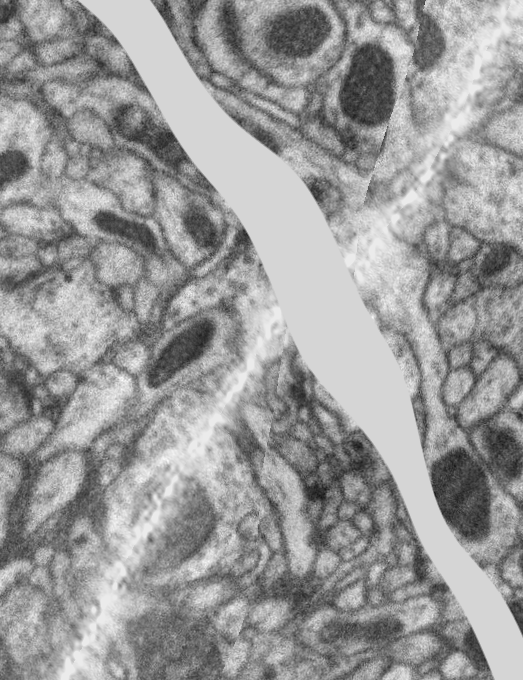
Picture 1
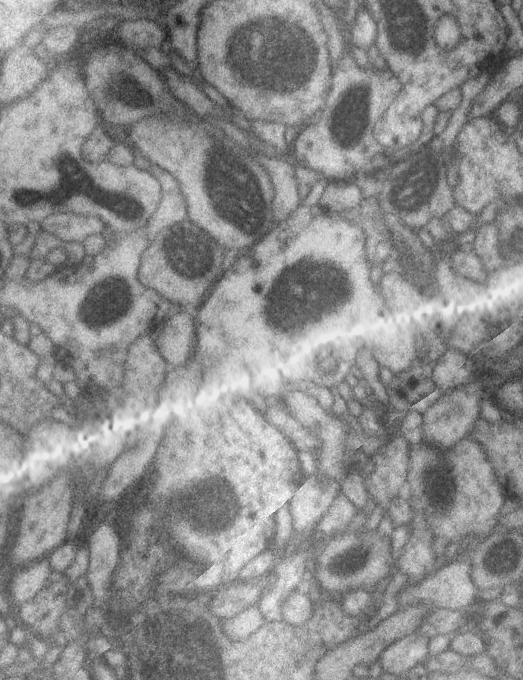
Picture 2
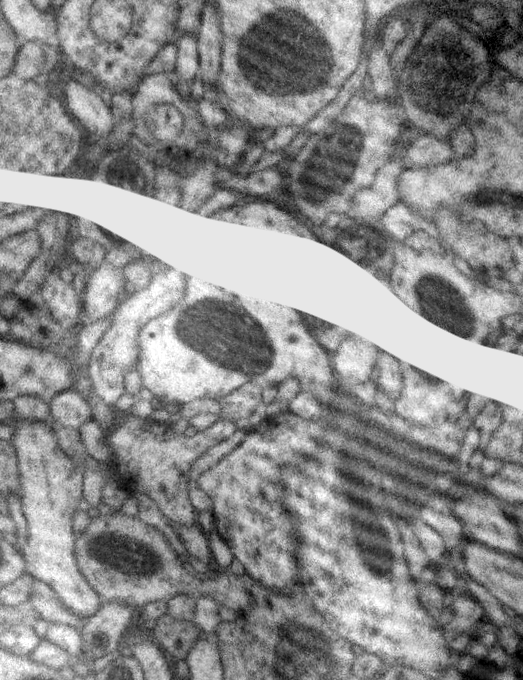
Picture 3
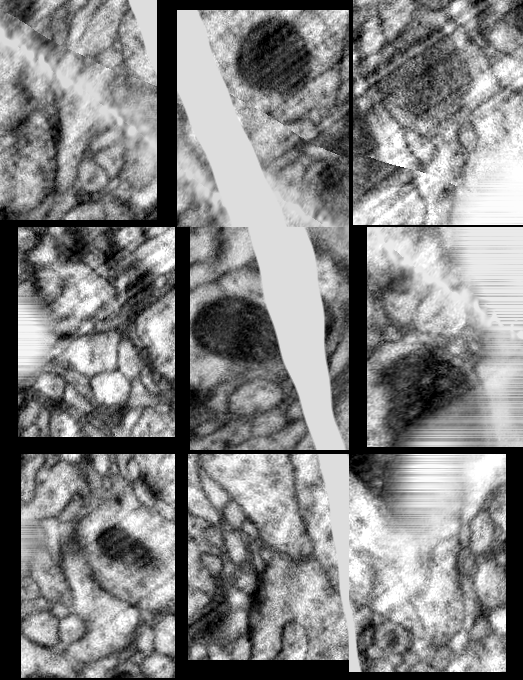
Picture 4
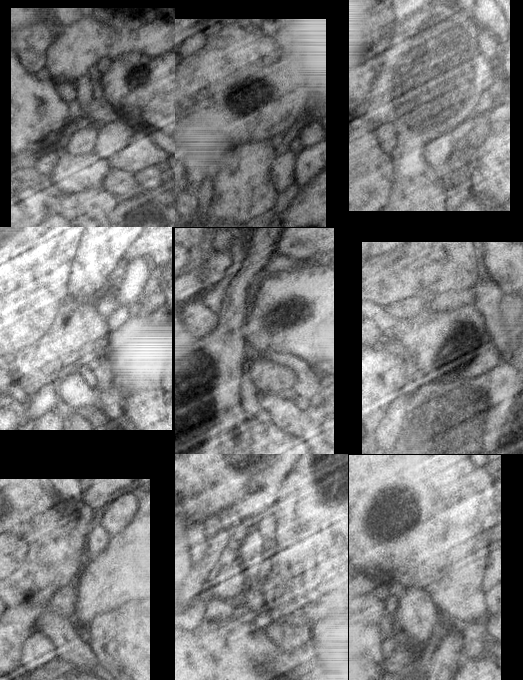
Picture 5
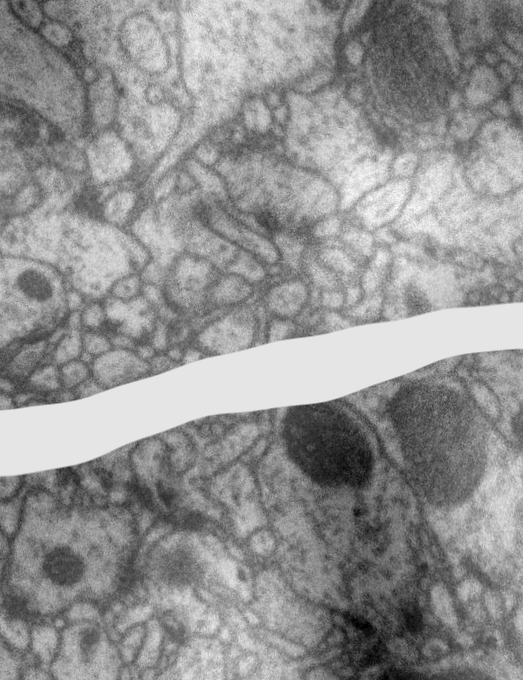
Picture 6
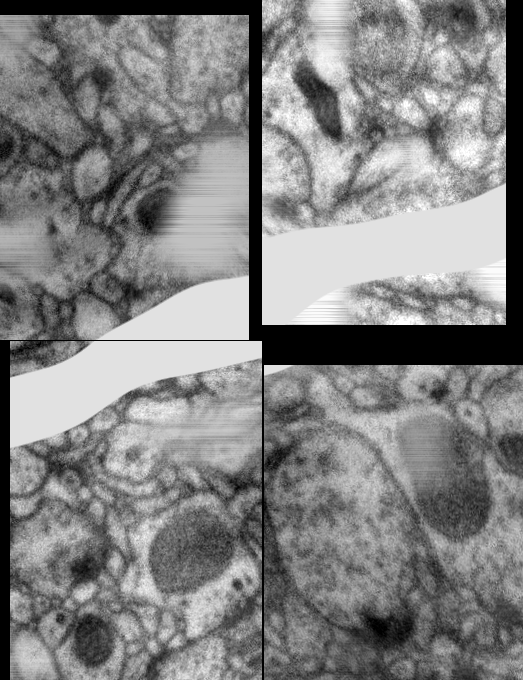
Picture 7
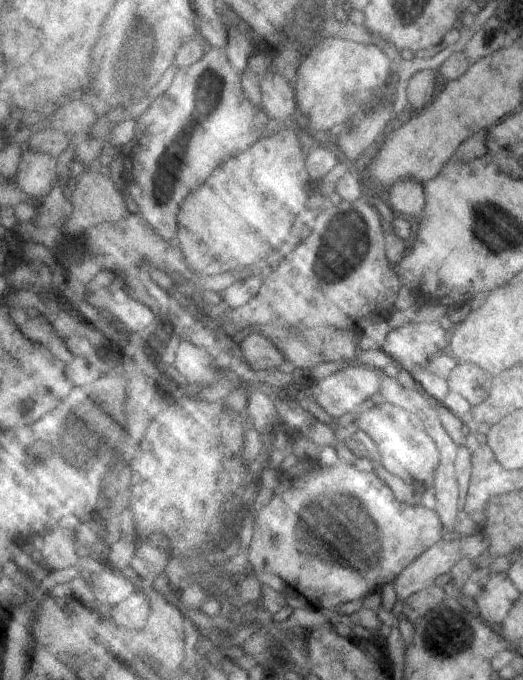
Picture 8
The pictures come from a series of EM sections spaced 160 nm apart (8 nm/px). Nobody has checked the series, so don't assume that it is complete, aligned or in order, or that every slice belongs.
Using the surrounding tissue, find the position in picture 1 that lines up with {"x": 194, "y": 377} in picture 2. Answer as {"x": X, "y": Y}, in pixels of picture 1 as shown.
{"x": 160, "y": 376}

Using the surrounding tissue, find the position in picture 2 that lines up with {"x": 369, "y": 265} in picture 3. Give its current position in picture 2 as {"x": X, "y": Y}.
{"x": 190, "y": 275}

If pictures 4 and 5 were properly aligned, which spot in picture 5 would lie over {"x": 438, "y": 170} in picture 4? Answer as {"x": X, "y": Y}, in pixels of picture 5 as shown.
{"x": 424, "y": 176}

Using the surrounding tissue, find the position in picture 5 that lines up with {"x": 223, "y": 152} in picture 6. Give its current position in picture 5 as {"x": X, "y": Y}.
{"x": 448, "y": 632}

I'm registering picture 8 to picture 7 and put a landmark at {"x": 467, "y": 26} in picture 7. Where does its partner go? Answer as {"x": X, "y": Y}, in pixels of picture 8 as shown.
{"x": 28, "y": 72}

